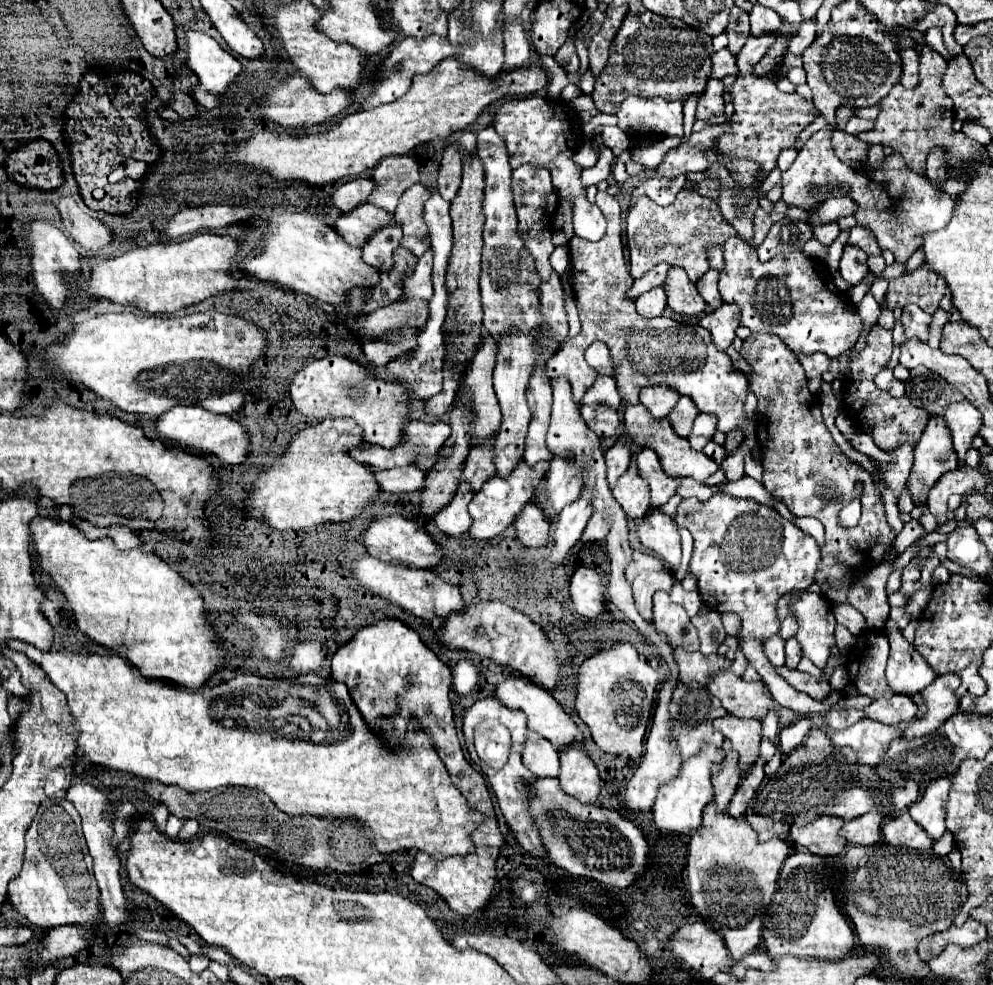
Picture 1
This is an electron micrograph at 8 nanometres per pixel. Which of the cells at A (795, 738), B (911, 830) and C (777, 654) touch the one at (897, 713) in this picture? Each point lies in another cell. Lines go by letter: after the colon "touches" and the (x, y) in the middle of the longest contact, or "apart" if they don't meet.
A: apart
B: apart
C: apart

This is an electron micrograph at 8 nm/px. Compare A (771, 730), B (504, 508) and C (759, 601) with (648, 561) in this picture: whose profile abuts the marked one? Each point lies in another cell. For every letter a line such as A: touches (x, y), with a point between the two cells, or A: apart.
A: apart
B: apart
C: apart

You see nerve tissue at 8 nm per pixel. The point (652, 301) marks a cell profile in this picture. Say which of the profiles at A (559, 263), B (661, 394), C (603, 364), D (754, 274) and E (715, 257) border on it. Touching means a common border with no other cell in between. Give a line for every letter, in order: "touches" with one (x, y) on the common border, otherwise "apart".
A: apart
B: apart
C: apart
D: apart
E: apart

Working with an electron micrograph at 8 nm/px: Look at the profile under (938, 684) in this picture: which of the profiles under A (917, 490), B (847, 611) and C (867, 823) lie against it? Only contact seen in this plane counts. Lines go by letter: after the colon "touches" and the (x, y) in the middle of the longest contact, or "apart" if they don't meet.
A: apart
B: apart
C: apart

